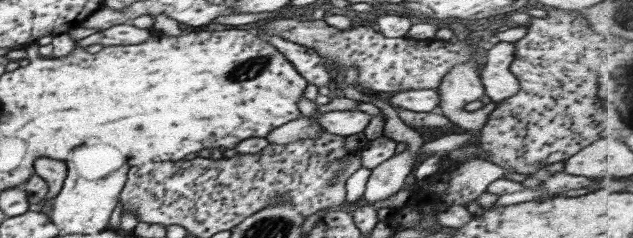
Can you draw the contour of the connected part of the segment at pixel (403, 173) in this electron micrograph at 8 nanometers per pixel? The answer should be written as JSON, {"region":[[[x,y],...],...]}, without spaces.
{"region":[[[411,127],[403,128],[401,138],[406,145],[405,150],[393,154],[391,158],[370,170],[371,174],[365,184],[361,200],[366,200],[369,204],[381,202],[393,196],[403,186],[403,180],[409,174],[418,149],[423,144],[421,137]]]}

